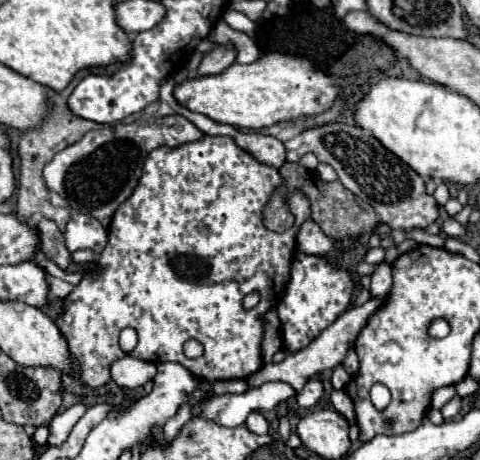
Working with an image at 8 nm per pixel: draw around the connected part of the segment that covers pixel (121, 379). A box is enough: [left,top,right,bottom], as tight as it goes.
[111,357,157,389]

